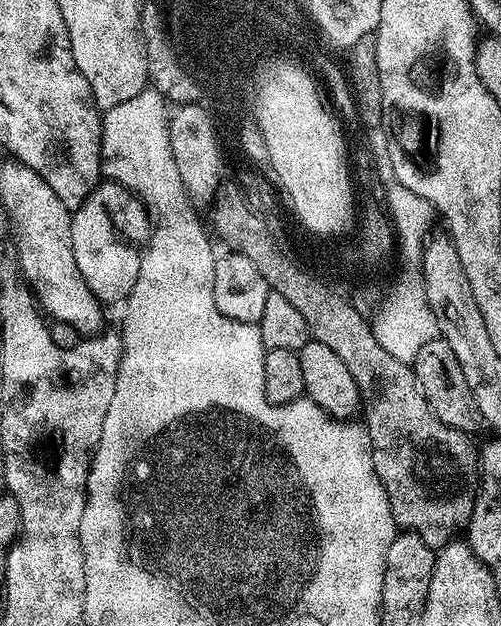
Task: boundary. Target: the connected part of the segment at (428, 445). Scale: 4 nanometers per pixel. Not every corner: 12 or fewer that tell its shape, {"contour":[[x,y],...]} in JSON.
{"contour":[[230,235],[364,402],[395,526],[439,550],[470,524],[480,453],[432,411],[355,302]]}

